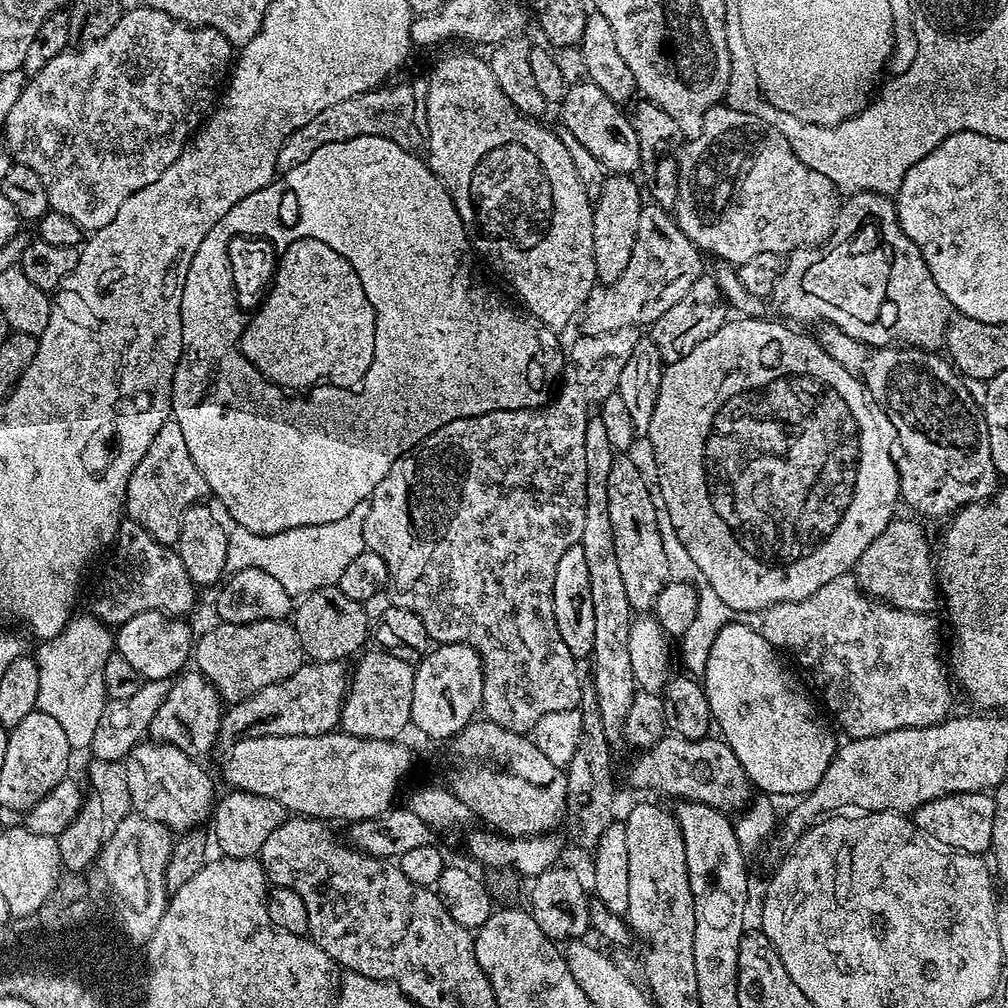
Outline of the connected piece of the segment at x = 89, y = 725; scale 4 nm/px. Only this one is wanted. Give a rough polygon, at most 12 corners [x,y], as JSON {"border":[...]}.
{"border":[[76,614],[34,652],[37,709],[91,749],[113,629]]}

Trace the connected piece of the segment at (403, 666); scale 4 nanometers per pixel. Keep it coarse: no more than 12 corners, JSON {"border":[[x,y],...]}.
{"border":[[365,651],[339,727],[396,740],[412,719],[413,661]]}

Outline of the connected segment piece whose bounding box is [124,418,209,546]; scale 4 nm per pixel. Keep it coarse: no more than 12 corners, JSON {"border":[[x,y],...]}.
{"border":[[158,426],[124,512],[159,544],[209,495],[182,426]]}

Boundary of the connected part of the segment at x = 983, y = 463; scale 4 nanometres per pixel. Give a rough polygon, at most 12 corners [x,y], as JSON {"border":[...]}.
{"border":[[821,323],[896,431],[900,499],[996,495],[984,409],[943,355]]}

